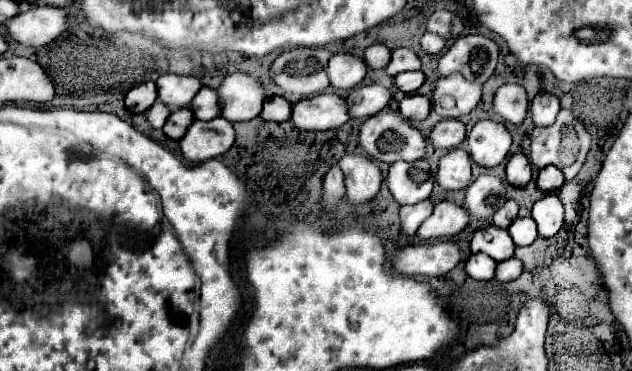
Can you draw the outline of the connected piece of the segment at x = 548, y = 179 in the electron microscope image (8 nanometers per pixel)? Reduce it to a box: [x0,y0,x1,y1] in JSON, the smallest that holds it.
[537,166,563,192]

